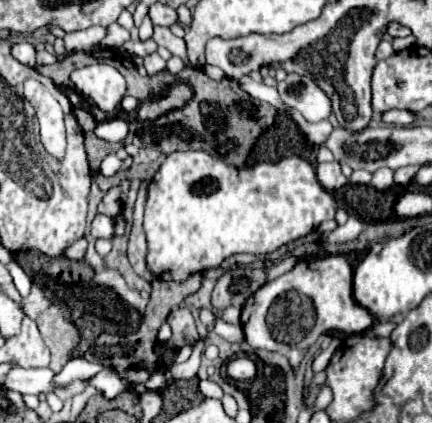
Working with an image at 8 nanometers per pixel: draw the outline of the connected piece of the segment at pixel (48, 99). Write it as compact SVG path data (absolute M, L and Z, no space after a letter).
M28 78L24 82L24 98L34 106L36 118L40 122L40 140L44 148L56 156L64 156L66 134L64 134L64 114L58 100L38 82Z

